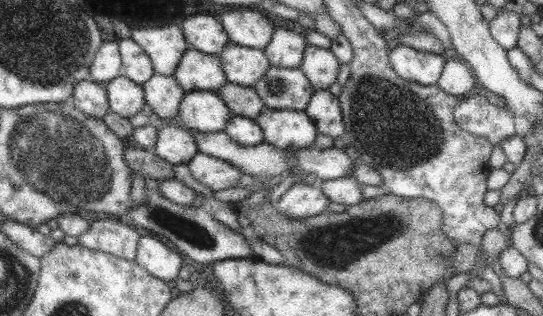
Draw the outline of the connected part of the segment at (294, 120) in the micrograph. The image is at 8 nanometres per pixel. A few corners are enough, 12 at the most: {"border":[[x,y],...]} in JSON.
{"border":[[264,107],[263,142],[280,150],[312,146],[317,128],[304,111]]}

